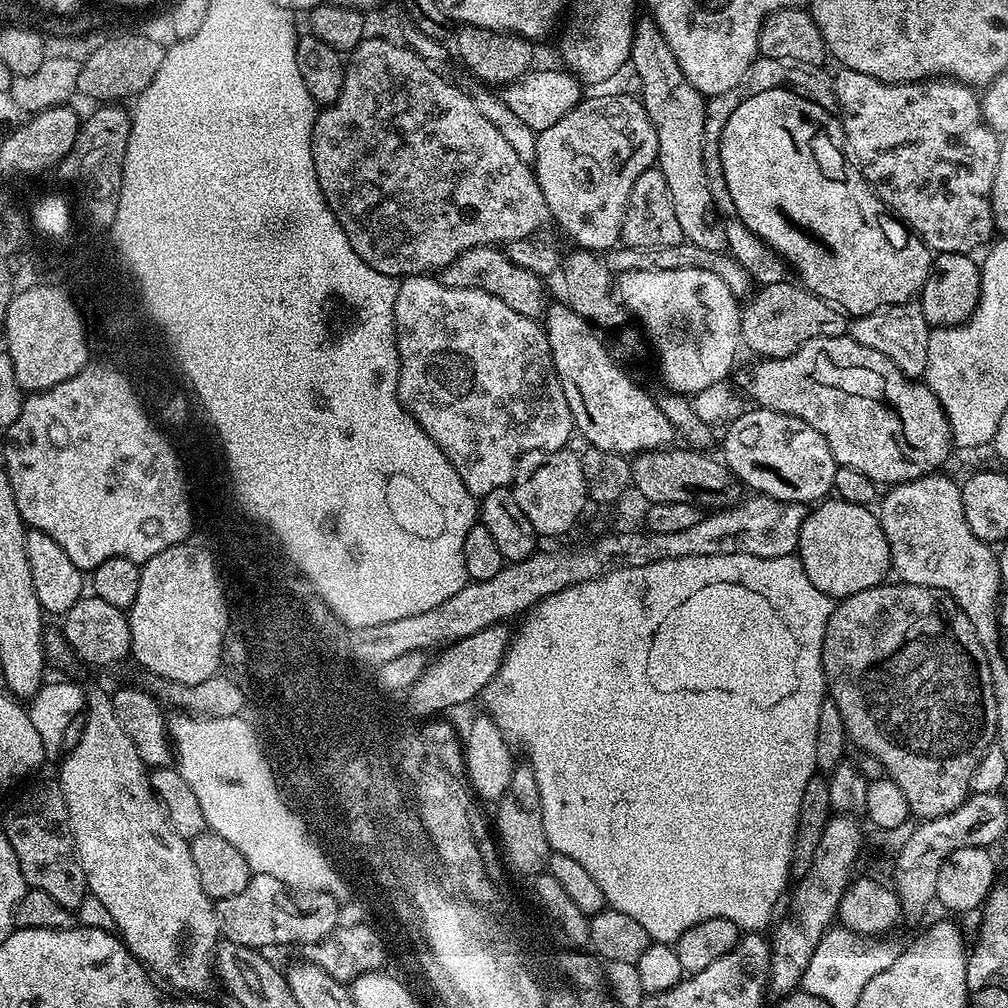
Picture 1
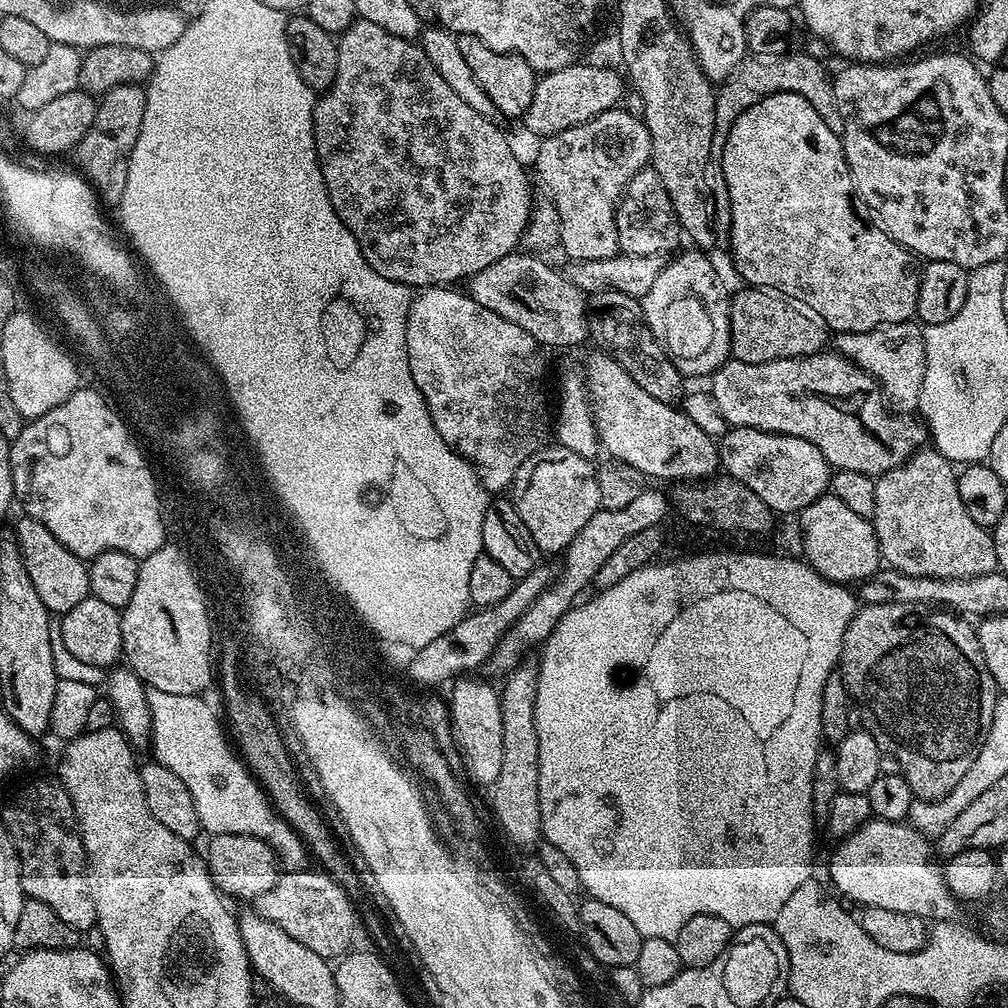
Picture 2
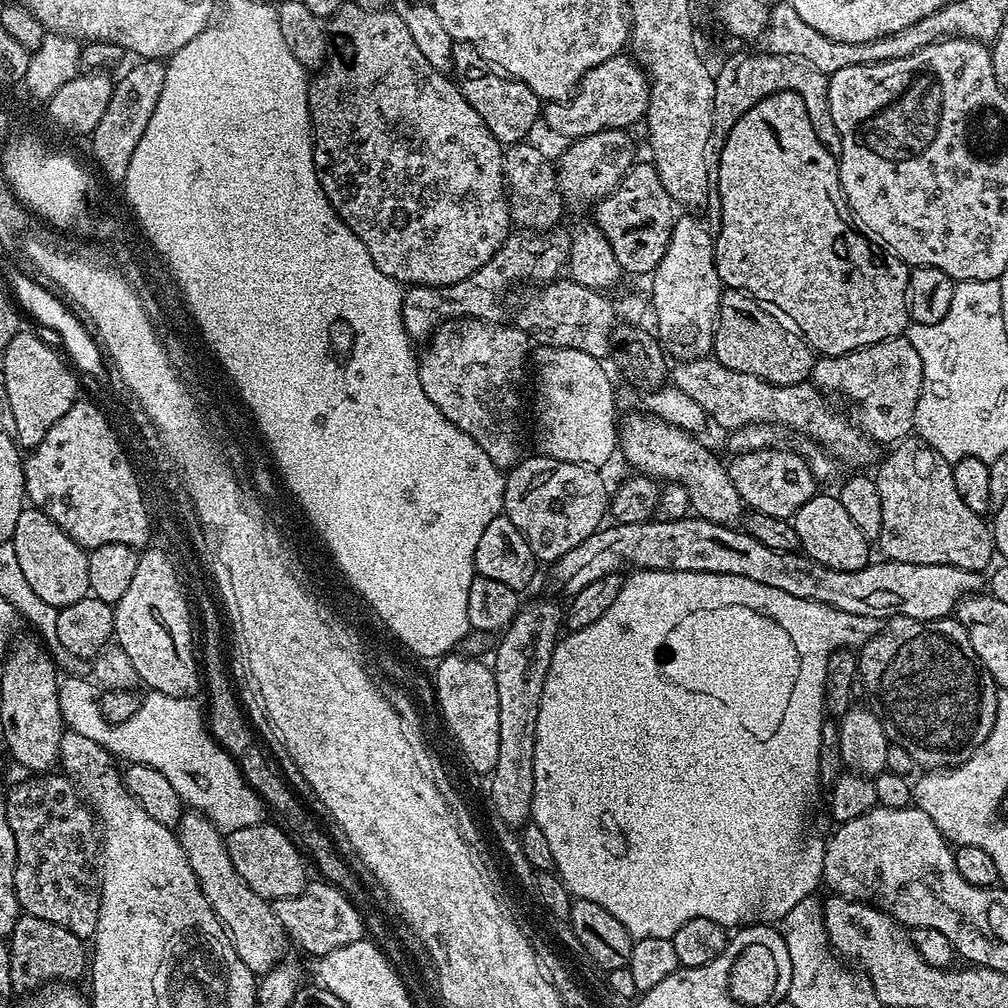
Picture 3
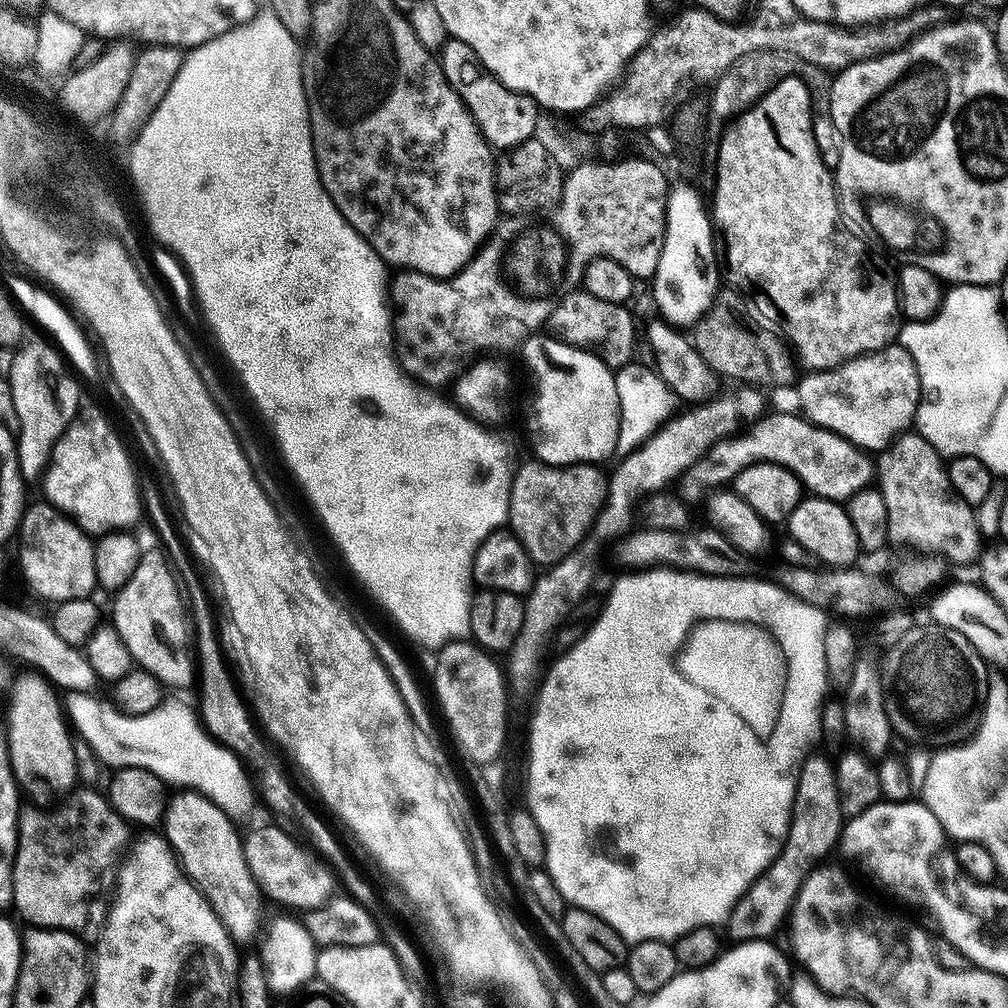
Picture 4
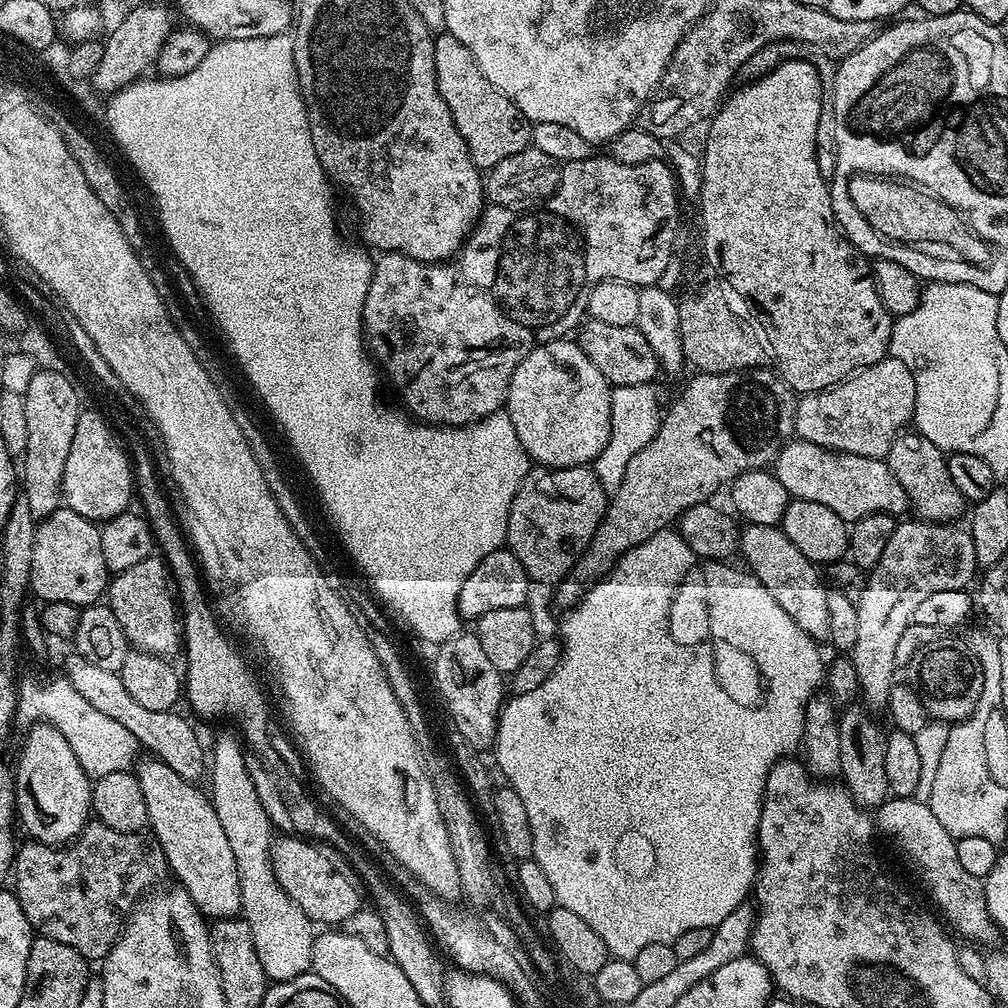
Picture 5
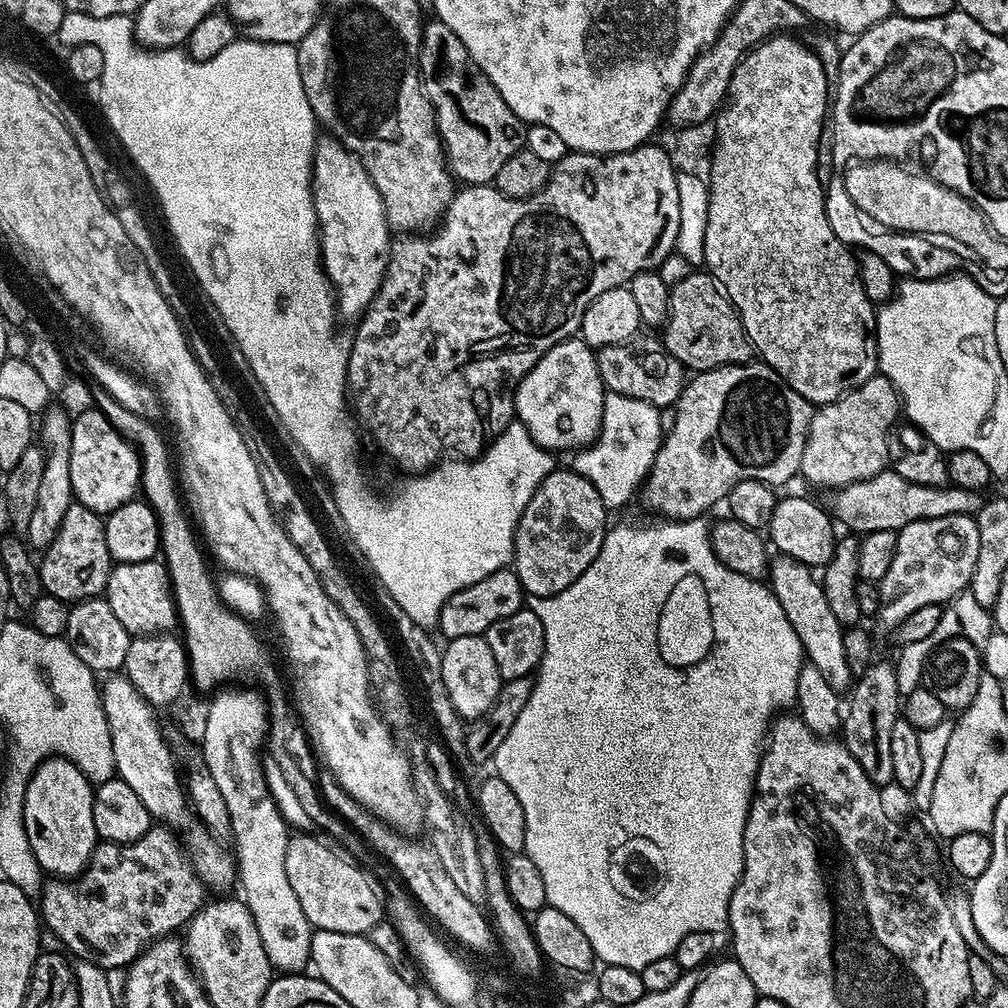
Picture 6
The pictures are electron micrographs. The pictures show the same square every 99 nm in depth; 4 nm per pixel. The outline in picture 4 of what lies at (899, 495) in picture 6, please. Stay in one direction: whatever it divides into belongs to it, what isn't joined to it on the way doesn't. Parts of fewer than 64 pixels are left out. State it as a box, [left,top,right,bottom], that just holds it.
[676,412,874,506]

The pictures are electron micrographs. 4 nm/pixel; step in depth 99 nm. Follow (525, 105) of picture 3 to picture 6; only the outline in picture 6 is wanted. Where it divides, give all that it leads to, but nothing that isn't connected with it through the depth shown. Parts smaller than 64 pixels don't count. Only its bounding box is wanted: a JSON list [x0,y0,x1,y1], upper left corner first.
[436,81,524,185]

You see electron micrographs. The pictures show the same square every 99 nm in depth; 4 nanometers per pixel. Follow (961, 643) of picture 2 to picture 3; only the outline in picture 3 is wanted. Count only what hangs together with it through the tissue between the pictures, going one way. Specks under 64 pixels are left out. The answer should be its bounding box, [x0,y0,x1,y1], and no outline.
[858,616,998,770]

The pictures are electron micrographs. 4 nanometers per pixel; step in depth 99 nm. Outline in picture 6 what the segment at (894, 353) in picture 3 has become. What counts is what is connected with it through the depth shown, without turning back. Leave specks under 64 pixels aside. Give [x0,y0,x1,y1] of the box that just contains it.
[799,374,898,490]

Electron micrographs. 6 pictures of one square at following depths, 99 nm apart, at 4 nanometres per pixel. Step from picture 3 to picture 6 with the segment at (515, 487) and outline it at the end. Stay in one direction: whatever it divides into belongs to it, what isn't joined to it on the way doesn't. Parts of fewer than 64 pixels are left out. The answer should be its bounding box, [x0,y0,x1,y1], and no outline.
[514,470,610,598]

